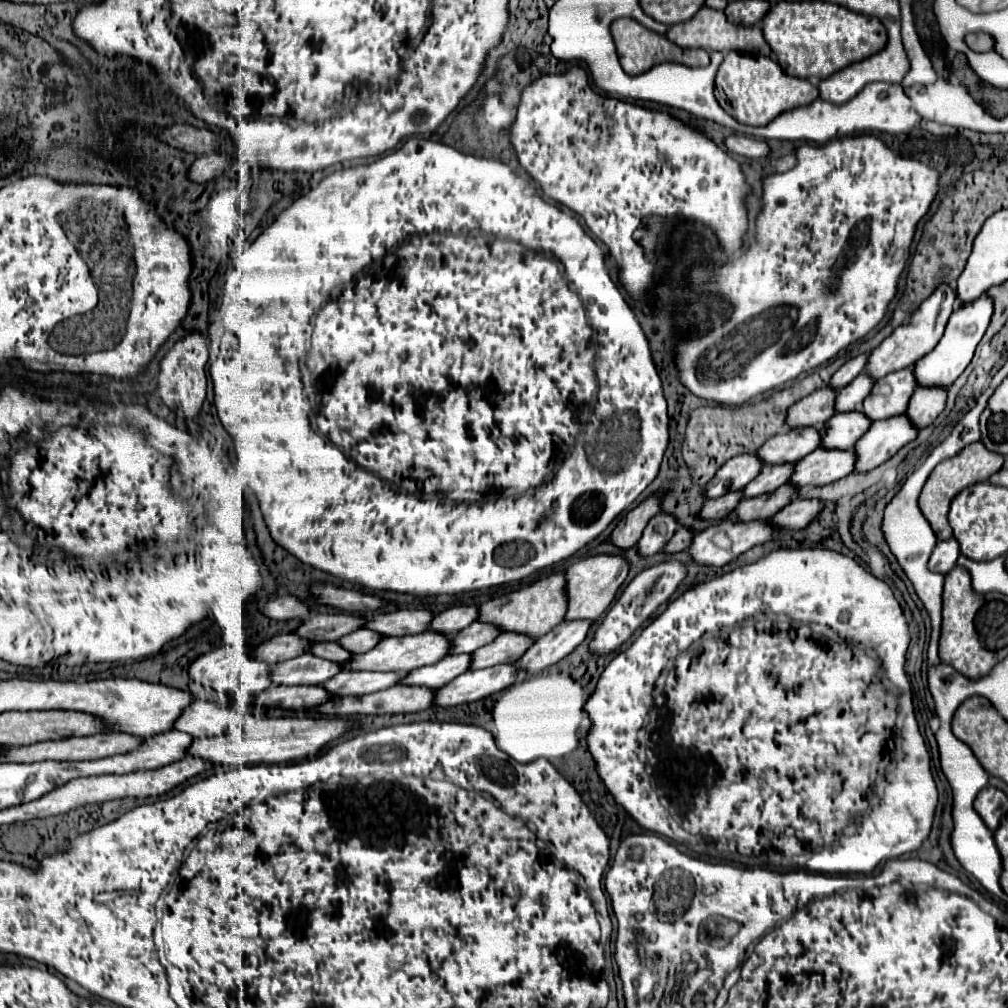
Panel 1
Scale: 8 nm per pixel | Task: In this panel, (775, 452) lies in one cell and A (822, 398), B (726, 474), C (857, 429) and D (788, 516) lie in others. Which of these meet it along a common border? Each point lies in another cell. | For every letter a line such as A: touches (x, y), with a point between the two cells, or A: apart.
A: touches (805, 426)
B: touches (760, 457)
C: touches (821, 436)
D: apart

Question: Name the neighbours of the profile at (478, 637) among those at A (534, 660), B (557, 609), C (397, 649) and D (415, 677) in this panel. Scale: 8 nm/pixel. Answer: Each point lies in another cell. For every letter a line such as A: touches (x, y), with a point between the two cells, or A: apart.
A: apart
B: touches (489, 623)
C: touches (449, 645)
D: touches (461, 652)

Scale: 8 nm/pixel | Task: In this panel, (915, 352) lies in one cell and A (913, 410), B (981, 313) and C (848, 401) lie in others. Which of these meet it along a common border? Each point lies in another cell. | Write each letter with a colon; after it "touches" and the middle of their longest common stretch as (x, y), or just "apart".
A: apart
B: touches (940, 337)
C: touches (870, 375)

